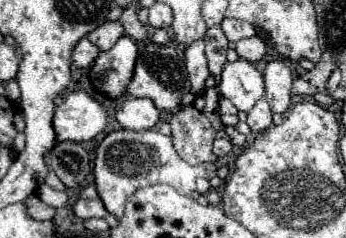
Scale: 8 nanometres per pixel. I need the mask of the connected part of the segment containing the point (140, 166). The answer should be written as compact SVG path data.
M151 128L151 130L139 130L139 132L115 130L107 134L97 148L93 172L95 172L95 186L97 186L99 198L103 200L107 212L113 214L117 220L121 220L127 198L135 190L151 186L151 184L169 184L179 194L191 196L195 192L195 180L197 178L211 180L213 176L217 176L217 166L213 162L205 162L197 166L187 164L173 148L173 138L163 136L159 130Z

